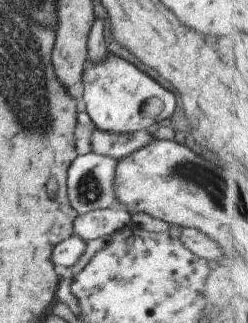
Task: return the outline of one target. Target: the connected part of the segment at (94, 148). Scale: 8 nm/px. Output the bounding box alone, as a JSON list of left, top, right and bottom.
[91,128,154,159]

